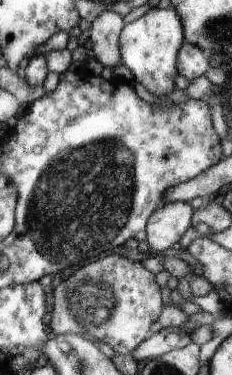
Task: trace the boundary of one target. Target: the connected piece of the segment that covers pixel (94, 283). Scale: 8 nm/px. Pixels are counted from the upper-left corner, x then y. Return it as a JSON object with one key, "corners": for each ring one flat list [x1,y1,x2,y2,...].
{"corners":[[121,255,101,256,77,269,54,287,52,293,54,305,48,322,53,334,89,335,123,355,133,354,145,337,150,336,149,327,159,319,163,309,155,274]]}

